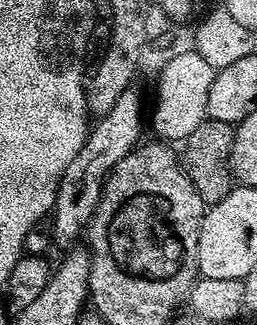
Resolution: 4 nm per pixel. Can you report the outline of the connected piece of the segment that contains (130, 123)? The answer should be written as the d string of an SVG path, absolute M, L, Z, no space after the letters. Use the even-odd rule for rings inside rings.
M129 87L118 96L114 107L89 128L86 143L82 143L82 151L78 151L74 159L66 163L66 171L56 192L56 201L52 204L50 228L57 246L72 247L79 242L76 241L79 237L81 240L82 234L92 224L92 216L96 213L100 192L108 182L108 176L117 163L126 159L131 149L141 144L140 132L143 131L144 125L146 129L146 109L144 113L135 88Z

